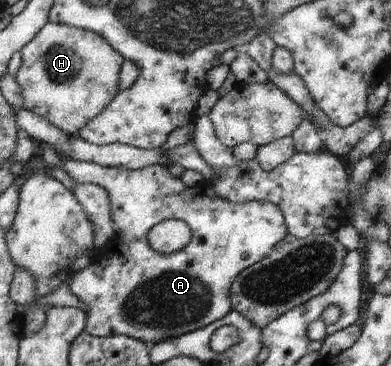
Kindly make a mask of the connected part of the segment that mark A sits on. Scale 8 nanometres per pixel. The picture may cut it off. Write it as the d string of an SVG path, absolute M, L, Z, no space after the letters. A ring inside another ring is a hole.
M63 157L62 169L76 183L95 183L106 189L111 219L116 223L114 235L96 261L91 260L88 266L76 272L68 281L70 292L86 307L85 331L97 338L126 335L150 346L222 319L232 311L230 286L236 276L264 259L272 247L288 234L284 216L273 203L232 203L224 197L218 197L209 182L202 181L194 187L186 187L180 178L169 173L166 166L151 165L131 170ZM181 218L191 229L192 241L185 249L171 254L154 251L147 236L152 226L164 220Z

